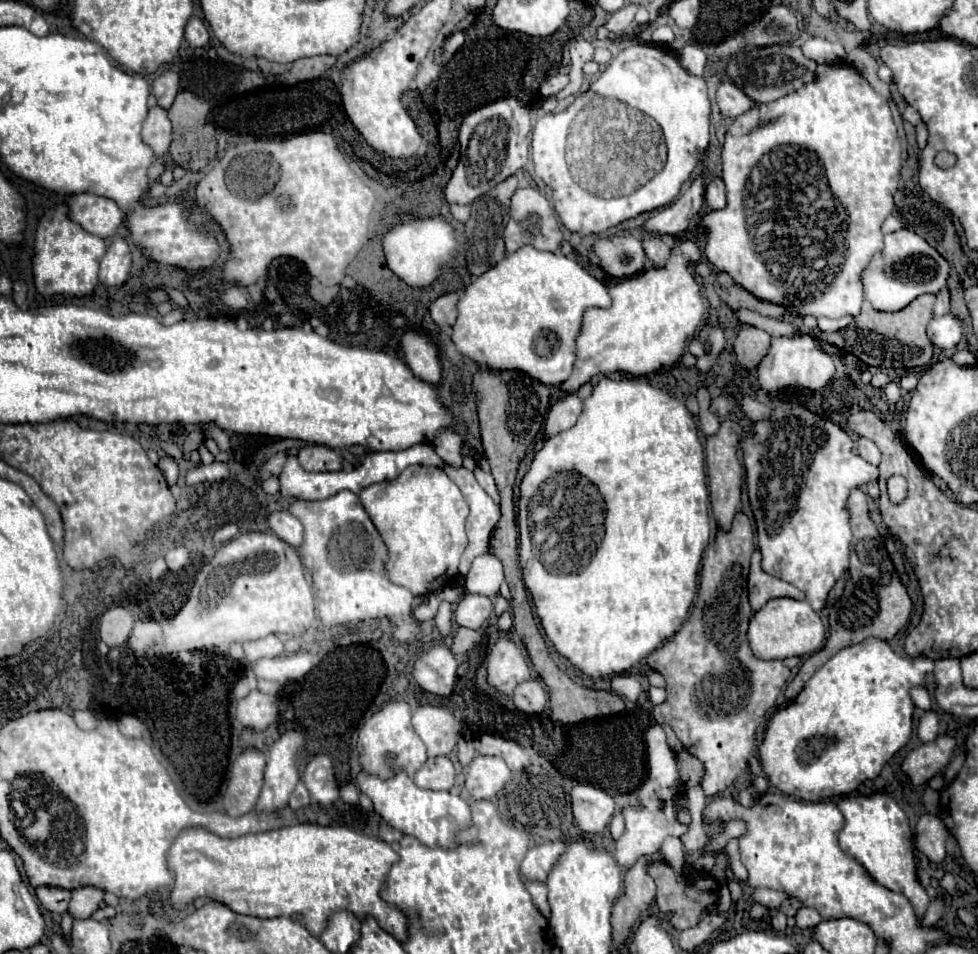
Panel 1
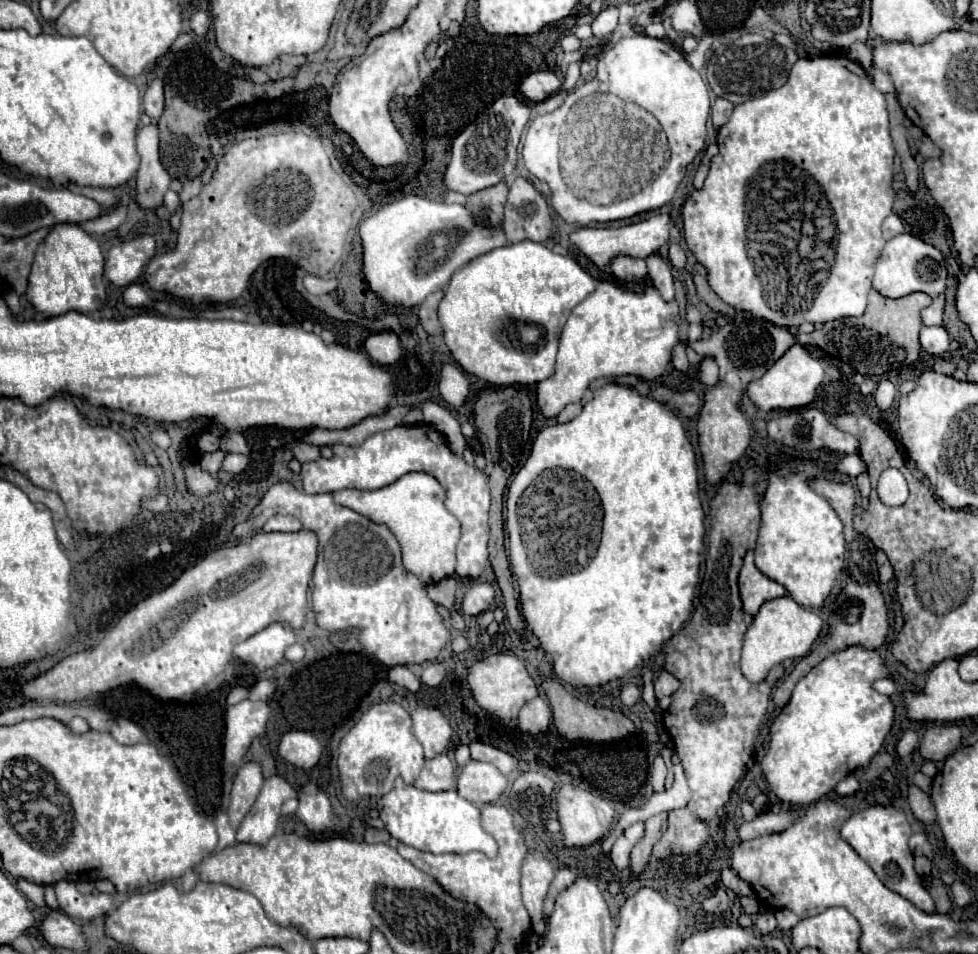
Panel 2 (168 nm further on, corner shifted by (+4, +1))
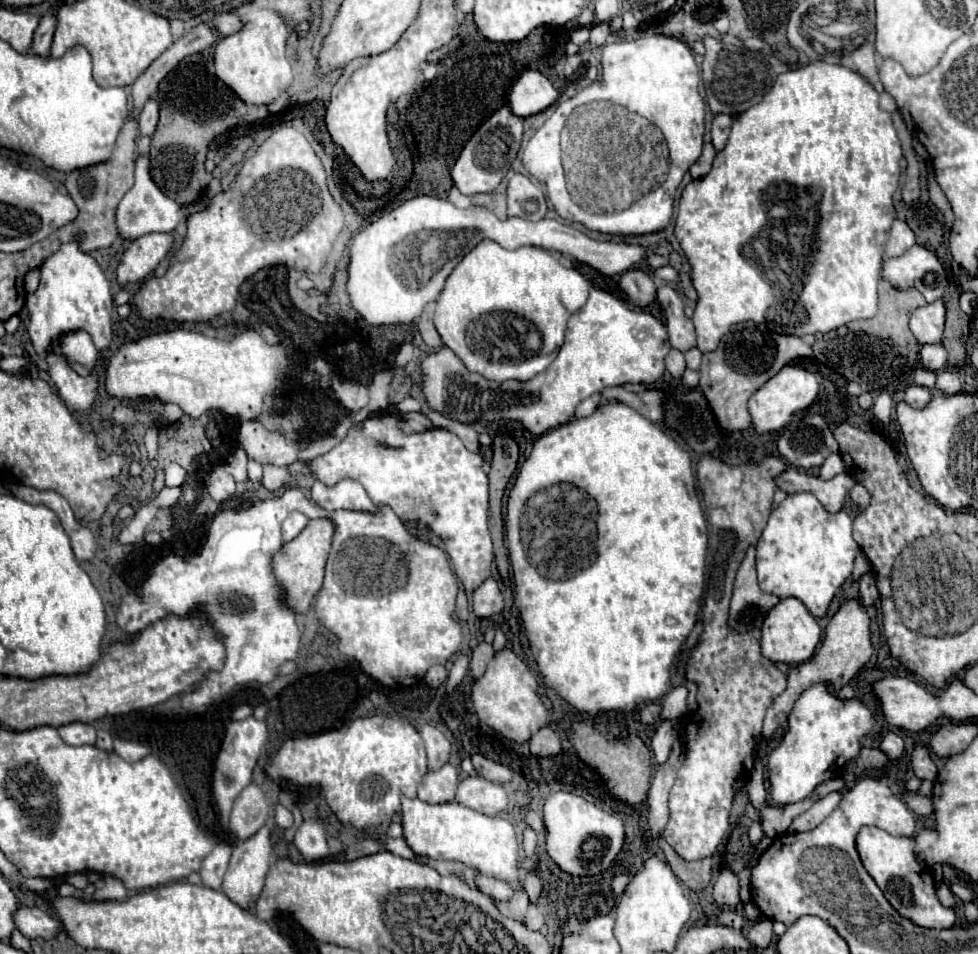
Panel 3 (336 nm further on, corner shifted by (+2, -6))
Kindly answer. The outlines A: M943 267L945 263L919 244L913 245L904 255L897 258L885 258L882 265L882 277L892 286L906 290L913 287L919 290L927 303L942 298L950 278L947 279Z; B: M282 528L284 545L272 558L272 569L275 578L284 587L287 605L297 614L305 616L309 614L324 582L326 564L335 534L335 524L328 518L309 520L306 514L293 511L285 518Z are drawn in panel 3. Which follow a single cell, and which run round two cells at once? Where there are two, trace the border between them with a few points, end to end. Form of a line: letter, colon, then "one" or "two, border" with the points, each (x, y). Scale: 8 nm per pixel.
A: one
B: two, border (309, 520), (296, 536), (284, 542)

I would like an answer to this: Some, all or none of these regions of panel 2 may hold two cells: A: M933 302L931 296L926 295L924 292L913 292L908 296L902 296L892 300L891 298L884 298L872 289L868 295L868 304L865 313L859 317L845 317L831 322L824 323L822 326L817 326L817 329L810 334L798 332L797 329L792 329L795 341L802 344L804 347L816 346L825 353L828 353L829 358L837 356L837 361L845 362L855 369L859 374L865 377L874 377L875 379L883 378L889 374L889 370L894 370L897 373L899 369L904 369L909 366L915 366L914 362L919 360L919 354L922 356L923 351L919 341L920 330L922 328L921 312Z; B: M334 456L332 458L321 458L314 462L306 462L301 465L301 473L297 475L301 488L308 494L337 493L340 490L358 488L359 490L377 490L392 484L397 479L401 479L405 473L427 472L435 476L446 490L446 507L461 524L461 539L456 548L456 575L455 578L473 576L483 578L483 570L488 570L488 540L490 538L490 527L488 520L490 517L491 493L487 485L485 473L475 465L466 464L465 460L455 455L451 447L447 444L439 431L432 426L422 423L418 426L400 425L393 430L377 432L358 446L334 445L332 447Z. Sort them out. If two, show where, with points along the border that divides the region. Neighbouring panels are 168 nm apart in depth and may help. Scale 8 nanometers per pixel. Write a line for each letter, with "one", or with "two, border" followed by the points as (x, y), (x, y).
A: one
B: one

